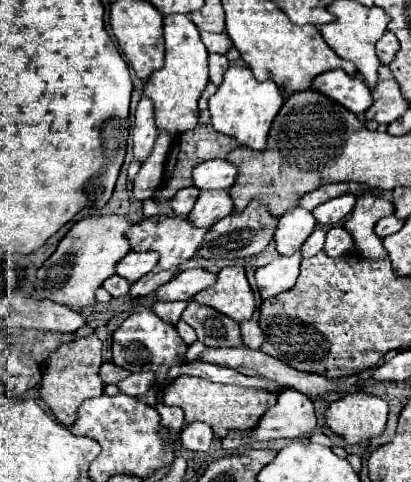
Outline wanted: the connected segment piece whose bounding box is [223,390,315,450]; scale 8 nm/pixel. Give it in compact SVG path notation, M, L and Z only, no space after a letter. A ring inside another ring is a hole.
M283 390L279 394L277 404L271 406L263 414L263 418L257 422L257 426L251 432L229 430L229 434L223 438L223 448L237 450L241 446L253 446L255 442L269 442L273 438L301 438L301 436L307 436L313 428L315 428L315 412L313 412L313 402L309 400L309 396L297 390Z

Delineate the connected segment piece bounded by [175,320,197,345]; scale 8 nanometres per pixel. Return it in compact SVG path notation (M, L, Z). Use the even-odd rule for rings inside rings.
M179 320L175 327L179 336L187 345L191 345L197 340L197 334L195 330L193 330L193 328L191 328L191 326L189 326L183 320Z

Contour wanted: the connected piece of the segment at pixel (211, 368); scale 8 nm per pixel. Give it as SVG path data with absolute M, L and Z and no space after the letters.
M203 364L203 378L211 380L211 382L221 382L221 384L237 384L237 386L245 386L245 388L259 388L259 390L269 390L269 392L281 392L281 386L275 386L273 382L261 380L261 378L249 378L237 370L231 370L227 366L217 366L217 364Z

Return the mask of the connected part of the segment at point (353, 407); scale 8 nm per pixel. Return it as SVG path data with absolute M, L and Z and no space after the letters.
M359 390L359 392L349 392L343 398L331 402L331 406L325 412L325 422L335 434L343 436L347 444L359 444L363 440L379 436L385 430L387 412L389 412L389 406L383 398Z

